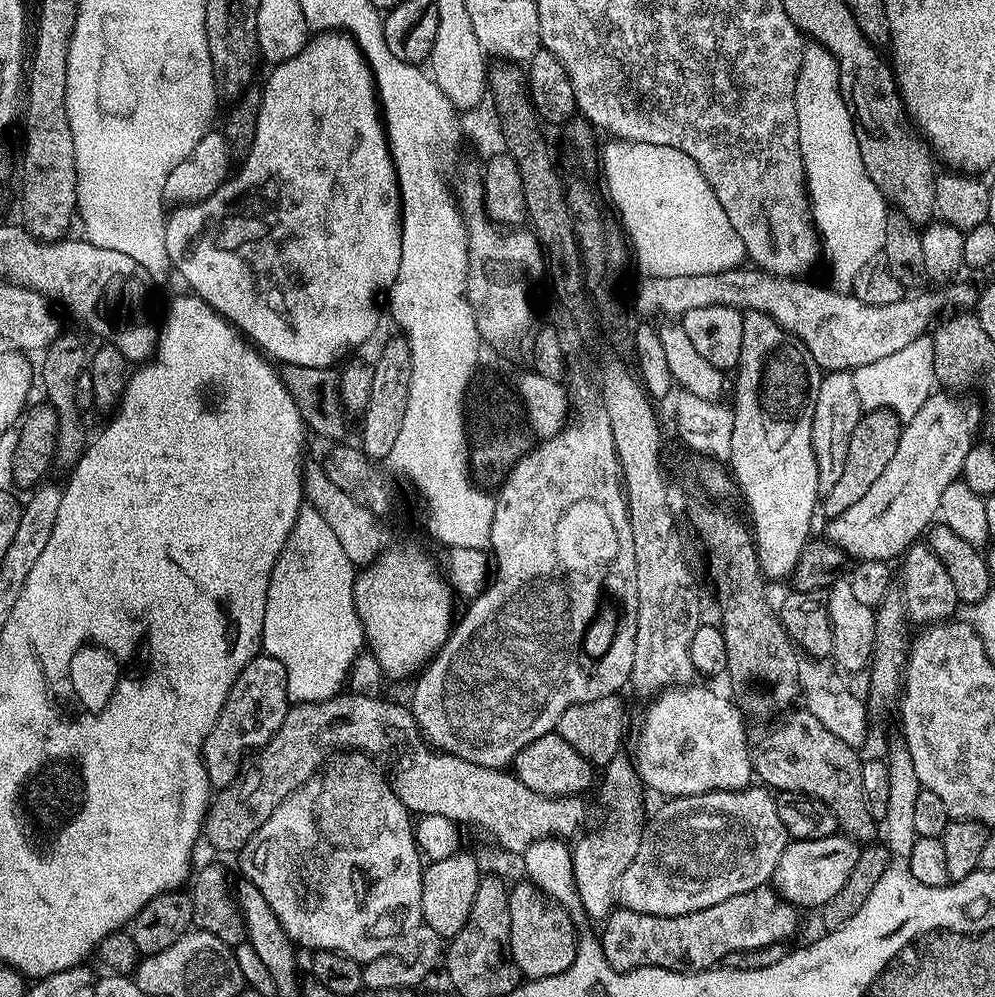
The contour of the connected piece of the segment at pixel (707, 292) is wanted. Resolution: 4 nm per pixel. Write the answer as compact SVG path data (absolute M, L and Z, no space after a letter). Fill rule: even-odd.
M741 266L714 274L644 276L641 281L636 288L636 308L644 318L683 318L690 310L702 306L764 312L802 341L814 362L828 372L847 372L866 366L866 362L878 362L878 358L886 358L886 354L894 354L910 346L914 338L925 335L937 323L936 315L947 304L957 304L957 309L968 310L978 299L977 289L968 284L956 284L945 296L940 292L924 292L921 296L905 294L898 302L874 306L862 302L855 294L847 296L844 292L819 288L808 278L774 276L755 266Z

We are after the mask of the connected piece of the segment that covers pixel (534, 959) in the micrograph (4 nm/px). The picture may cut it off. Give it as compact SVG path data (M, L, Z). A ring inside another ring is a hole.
M531 882L523 883L516 885L513 883L508 894L510 934L506 947L521 977L541 980L554 974L562 974L562 970L576 962L577 925L572 923L566 909L558 902L554 902L554 898L547 896L540 887Z

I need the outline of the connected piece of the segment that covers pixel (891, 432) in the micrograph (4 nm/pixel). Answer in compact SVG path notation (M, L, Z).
M871 409L867 411L854 428L850 436L850 443L846 452L846 465L838 482L831 487L828 493L823 495L820 508L825 512L827 519L837 517L844 510L858 502L874 486L875 479L886 470L886 465L894 458L898 448L898 438L902 422L888 409Z

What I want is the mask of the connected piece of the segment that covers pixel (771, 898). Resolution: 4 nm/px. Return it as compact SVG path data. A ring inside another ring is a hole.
M771 886L755 888L746 894L734 894L734 898L726 898L726 902L718 902L718 906L706 906L706 910L692 912L688 916L655 916L642 914L620 906L603 921L604 933L599 933L600 951L606 954L606 962L619 972L632 972L636 968L665 968L675 972L703 972L706 968L717 967L730 954L735 952L759 952L771 948L774 944L784 944L800 928L801 909L789 904L777 894ZM627 932L628 944L636 956L624 956L616 960L616 943Z

